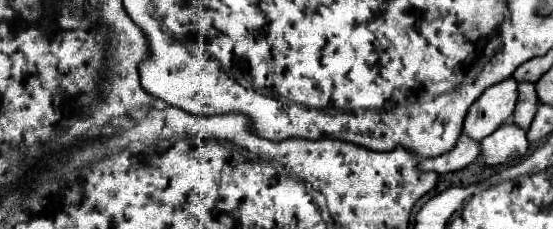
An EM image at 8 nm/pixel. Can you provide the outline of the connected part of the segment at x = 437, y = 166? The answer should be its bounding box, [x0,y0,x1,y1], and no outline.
[418,136,478,174]

